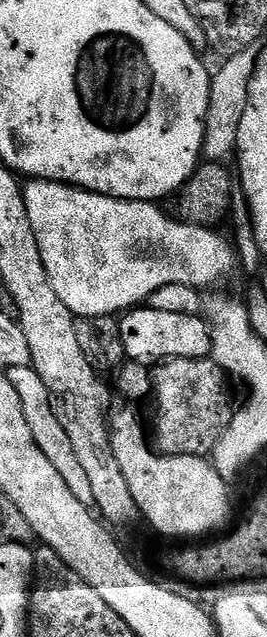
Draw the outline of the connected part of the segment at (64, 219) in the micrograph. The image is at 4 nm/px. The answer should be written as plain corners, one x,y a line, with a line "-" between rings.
31,179
22,186
25,199
25,211
29,211
29,223
33,226
33,235
37,235
37,247
41,251
41,263
45,263
45,271
49,275
49,283
53,283
53,291
57,291
57,299
69,307
69,311
76,318
81,317
109,317
122,314
136,307
142,306
152,295
153,291
161,291
169,283
181,283
185,287
193,287
200,291
210,290
218,281
223,281
235,267
235,253
227,246
226,241
218,237
216,230
202,225
186,225
177,221
170,212
163,213
158,204
149,201
122,201
119,197
106,197
100,193
90,193
87,189
80,189
77,185
66,185
64,181
40,181

